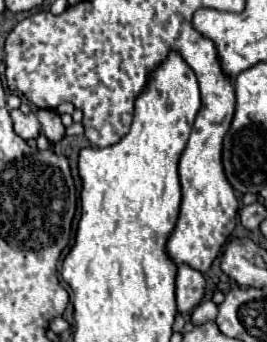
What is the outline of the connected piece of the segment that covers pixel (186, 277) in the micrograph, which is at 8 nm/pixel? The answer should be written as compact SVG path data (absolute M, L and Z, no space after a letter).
M179 264L177 270L177 308L179 312L189 312L199 304L205 292L205 278L199 270L187 264Z

